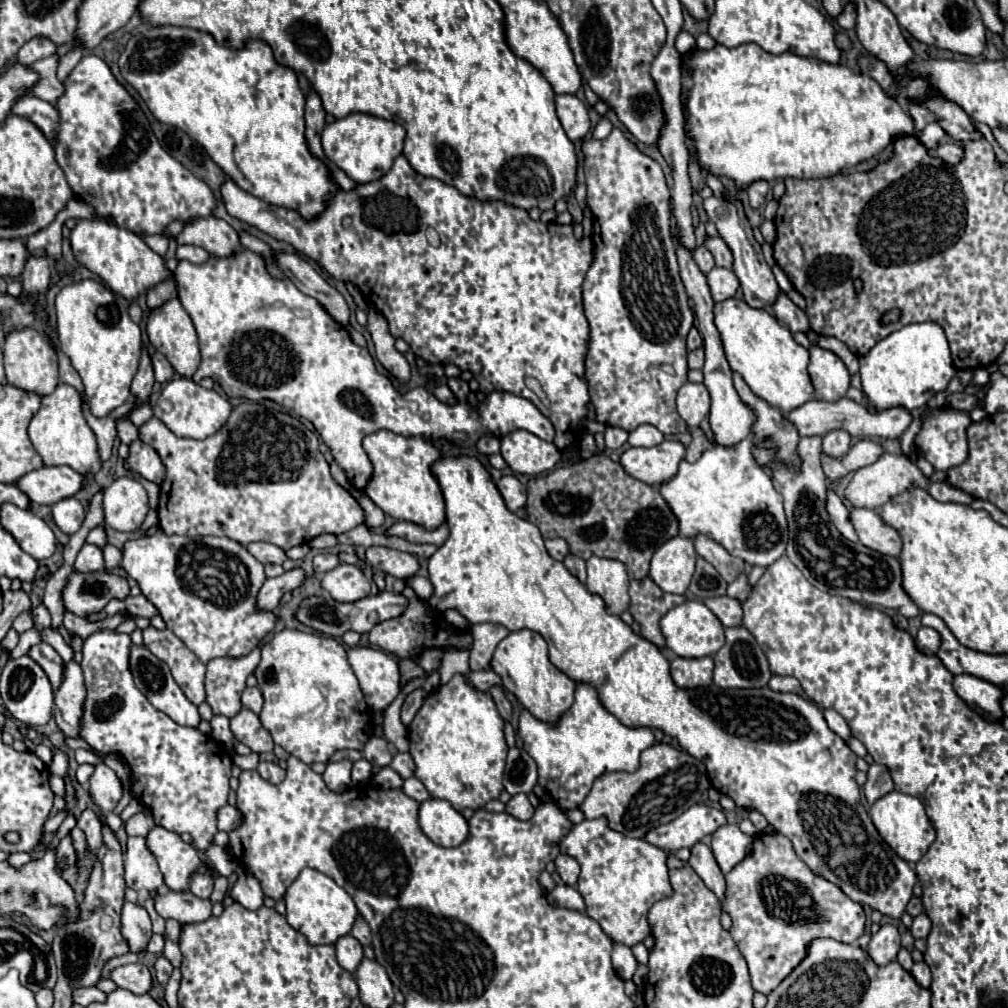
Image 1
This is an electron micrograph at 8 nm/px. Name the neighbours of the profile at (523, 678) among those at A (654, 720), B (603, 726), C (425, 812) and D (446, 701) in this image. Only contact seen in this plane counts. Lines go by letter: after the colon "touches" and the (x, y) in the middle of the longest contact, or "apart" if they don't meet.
A: touches (547, 651)
B: touches (559, 717)
C: apart
D: apart

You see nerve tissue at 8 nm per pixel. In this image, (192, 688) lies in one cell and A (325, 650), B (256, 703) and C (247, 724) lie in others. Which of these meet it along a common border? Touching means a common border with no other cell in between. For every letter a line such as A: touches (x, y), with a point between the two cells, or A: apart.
A: apart
B: apart
C: apart

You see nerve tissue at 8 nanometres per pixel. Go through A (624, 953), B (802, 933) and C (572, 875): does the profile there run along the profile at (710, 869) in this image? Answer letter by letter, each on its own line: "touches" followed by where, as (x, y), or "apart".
A: apart
B: touches (725, 888)
C: apart

